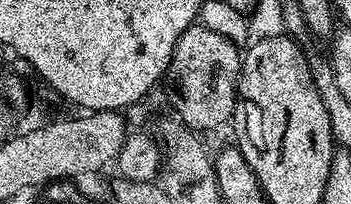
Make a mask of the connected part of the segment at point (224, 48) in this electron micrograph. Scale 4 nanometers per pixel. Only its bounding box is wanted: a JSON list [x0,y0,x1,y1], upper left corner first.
[167,25,242,133]

